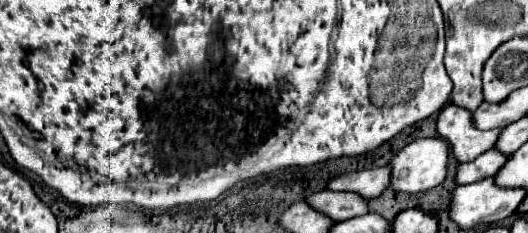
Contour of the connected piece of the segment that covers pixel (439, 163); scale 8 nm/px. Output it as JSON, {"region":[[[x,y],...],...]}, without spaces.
{"region":[[[438,137],[416,139],[388,161],[388,167],[392,171],[390,189],[394,189],[396,193],[424,193],[444,181],[446,165],[448,165],[448,145],[442,139]]]}

